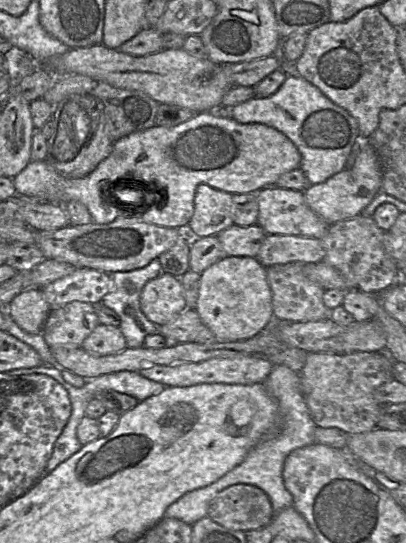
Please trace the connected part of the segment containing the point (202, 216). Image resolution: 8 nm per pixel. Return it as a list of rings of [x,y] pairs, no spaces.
[[[200,184],[195,193],[194,213],[185,230],[187,236],[215,236],[233,224],[232,194]]]

